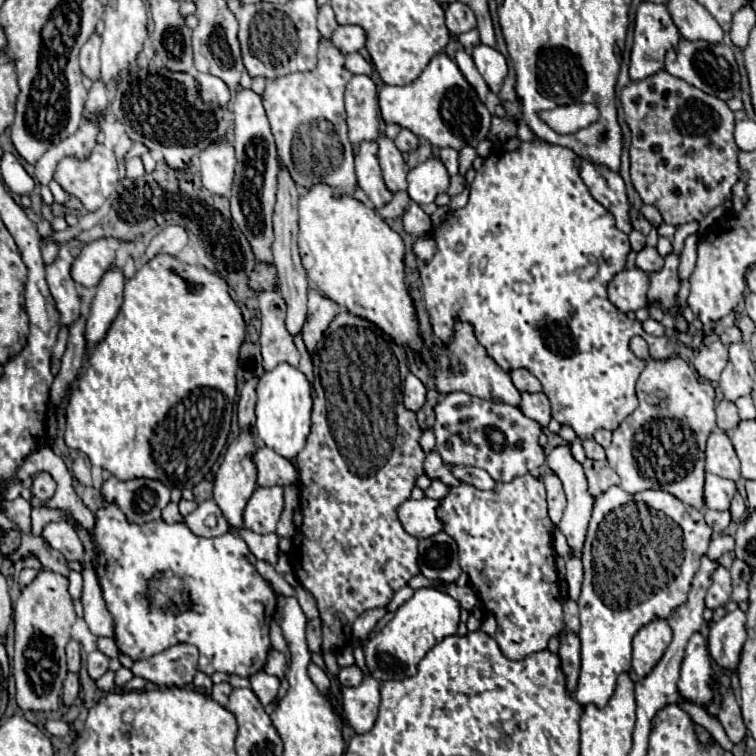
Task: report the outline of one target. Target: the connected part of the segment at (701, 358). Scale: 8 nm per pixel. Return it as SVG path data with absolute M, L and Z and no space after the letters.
M717 340L717 342L709 344L709 346L703 346L695 354L693 366L695 366L695 370L699 372L701 378L715 382L715 380L719 380L723 368L727 366L727 360L729 360L727 358L727 348Z

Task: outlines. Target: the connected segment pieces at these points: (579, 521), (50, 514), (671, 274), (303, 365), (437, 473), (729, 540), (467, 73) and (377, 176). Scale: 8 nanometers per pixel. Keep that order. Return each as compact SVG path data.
M567 444L555 446L555 448L551 450L551 454L547 456L547 464L549 464L549 468L559 476L559 480L563 482L563 490L565 490L565 496L567 496L567 506L565 506L563 518L561 518L561 522L559 522L555 528L557 528L559 532L563 532L563 536L565 536L567 542L569 542L569 548L571 548L577 556L581 556L583 542L585 542L585 534L587 534L587 524L589 524L591 508L593 508L593 496L587 492L587 480L585 480L583 466L573 458L571 448L569 448Z
M31 496L29 500L31 504L31 534L33 536L41 536L41 530L49 524L49 522L69 522L71 512L69 510L61 510L61 508L49 508L45 506L45 502L37 500L35 496Z
M671 252L665 256L665 264L659 272L649 272L647 298L651 304L655 304L655 300L659 300L659 308L663 312L677 306L677 292L679 292L677 266L679 266L679 256L675 252Z
M301 334L299 336L293 336L293 342L295 342L295 346L297 346L297 349L299 350L299 353L301 355L300 363L299 363L299 370L305 374L307 379L309 380L310 386L311 386L311 395L312 399L315 399L315 393L314 393L314 373L313 373L313 363L311 360L311 357L309 353L306 350L305 344L303 344L303 338L301 338Z
M431 450L429 454L427 454L427 458L425 458L425 472L427 472L427 476L433 480L433 478L441 478L445 484L449 484L449 486L455 486L455 484L459 484L459 480L447 470L447 466L443 464L443 460L441 460L441 456L435 452L435 450Z
M727 534L713 536L713 538L711 538L711 544L709 544L709 548L707 548L707 556L709 556L709 560L717 560L721 554L729 552L733 546L735 546L733 536L727 536Z
M459 50L459 52L455 54L455 62L457 62L459 70L463 72L463 76L467 78L467 82L477 90L479 98L485 100L485 96L489 94L489 88L487 88L487 84L483 82L483 78L479 76L479 72L477 72L477 68L475 68L471 56L469 56L465 50Z
M363 142L359 146L359 152L355 154L355 174L361 190L367 194L367 198L373 202L377 210L387 202L391 202L393 194L383 184L377 160L377 142Z

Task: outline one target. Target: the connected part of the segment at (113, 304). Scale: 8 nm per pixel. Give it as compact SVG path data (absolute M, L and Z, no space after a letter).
M109 270L101 278L87 316L87 354L95 344L99 344L99 340L103 340L107 328L113 324L123 302L123 284L125 278L119 270Z

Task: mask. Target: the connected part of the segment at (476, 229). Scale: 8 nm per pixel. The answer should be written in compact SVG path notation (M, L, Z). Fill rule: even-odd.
M515 136L497 144L469 184L467 206L433 228L431 236L437 242L437 254L421 266L421 288L435 336L447 342L455 316L471 322L477 340L505 372L527 368L539 378L543 394L551 402L551 416L569 424L579 438L591 438L599 428L615 430L637 408L635 382L645 362L629 350L633 336L645 338L651 358L663 360L677 354L675 338L645 334L641 322L631 322L609 302L607 284L625 268L631 250L629 238L615 228L615 218L589 194L579 176L579 156L569 148L539 138L521 142ZM589 256L597 260L597 274L585 280L583 270Z

